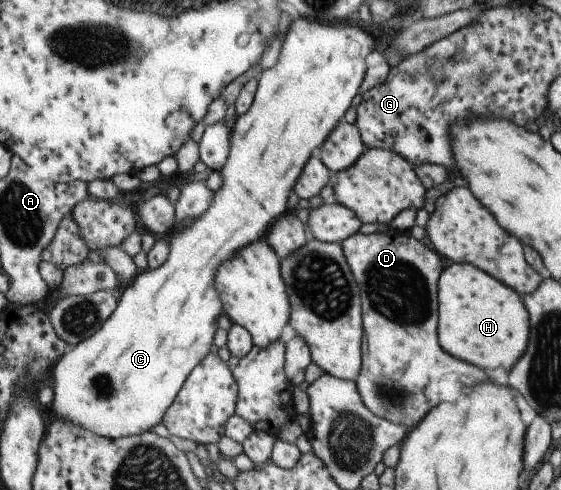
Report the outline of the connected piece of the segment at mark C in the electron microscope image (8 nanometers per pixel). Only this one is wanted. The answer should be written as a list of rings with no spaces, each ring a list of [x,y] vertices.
[[[294,20],[290,24],[290,28],[286,26],[286,34],[284,34],[284,28],[282,30],[284,40],[282,40],[282,48],[280,48],[280,56],[278,56],[278,62],[264,70],[258,78],[258,86],[256,86],[256,92],[254,92],[254,100],[248,108],[248,112],[244,112],[240,118],[236,118],[232,121],[232,132],[230,132],[230,150],[228,150],[228,158],[224,162],[224,166],[220,168],[218,174],[220,174],[220,192],[216,190],[213,192],[212,200],[208,204],[203,214],[200,214],[192,222],[187,223],[183,227],[178,228],[178,233],[172,236],[172,240],[169,242],[168,255],[166,261],[158,268],[148,269],[146,272],[139,271],[139,274],[128,284],[123,290],[117,300],[116,309],[108,316],[108,319],[102,328],[90,336],[88,340],[82,340],[76,345],[69,347],[62,357],[58,358],[54,368],[52,368],[52,390],[53,390],[53,402],[52,404],[52,418],[59,417],[64,420],[65,423],[72,423],[74,427],[81,427],[85,430],[91,431],[100,437],[108,439],[116,439],[120,437],[126,437],[129,435],[140,435],[145,431],[151,431],[151,429],[161,422],[162,416],[166,411],[166,408],[170,406],[172,400],[176,397],[178,390],[184,384],[186,376],[192,371],[192,368],[196,367],[202,361],[202,358],[209,353],[209,347],[213,344],[214,332],[218,329],[217,320],[223,313],[222,304],[218,292],[215,290],[213,279],[217,269],[229,259],[235,256],[243,247],[248,247],[248,244],[253,244],[258,240],[264,239],[264,236],[268,233],[268,226],[282,214],[286,214],[289,211],[286,200],[288,200],[288,194],[292,192],[292,186],[296,182],[296,178],[300,176],[300,170],[302,166],[306,164],[308,160],[308,154],[320,146],[320,142],[327,138],[329,132],[342,120],[346,110],[350,107],[353,96],[358,92],[359,85],[363,79],[365,73],[364,57],[371,52],[372,40],[369,36],[368,29],[362,28],[356,21],[341,23],[338,25],[326,25],[314,22],[308,22],[308,20]]]

